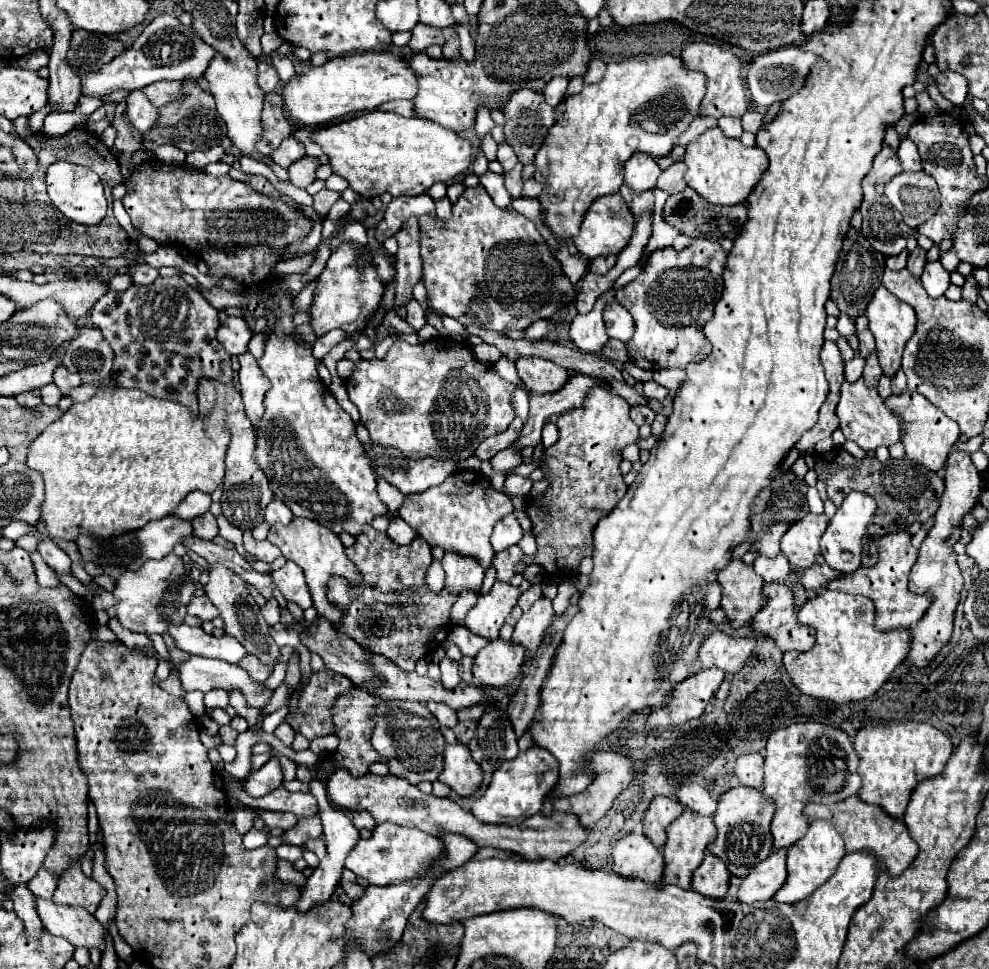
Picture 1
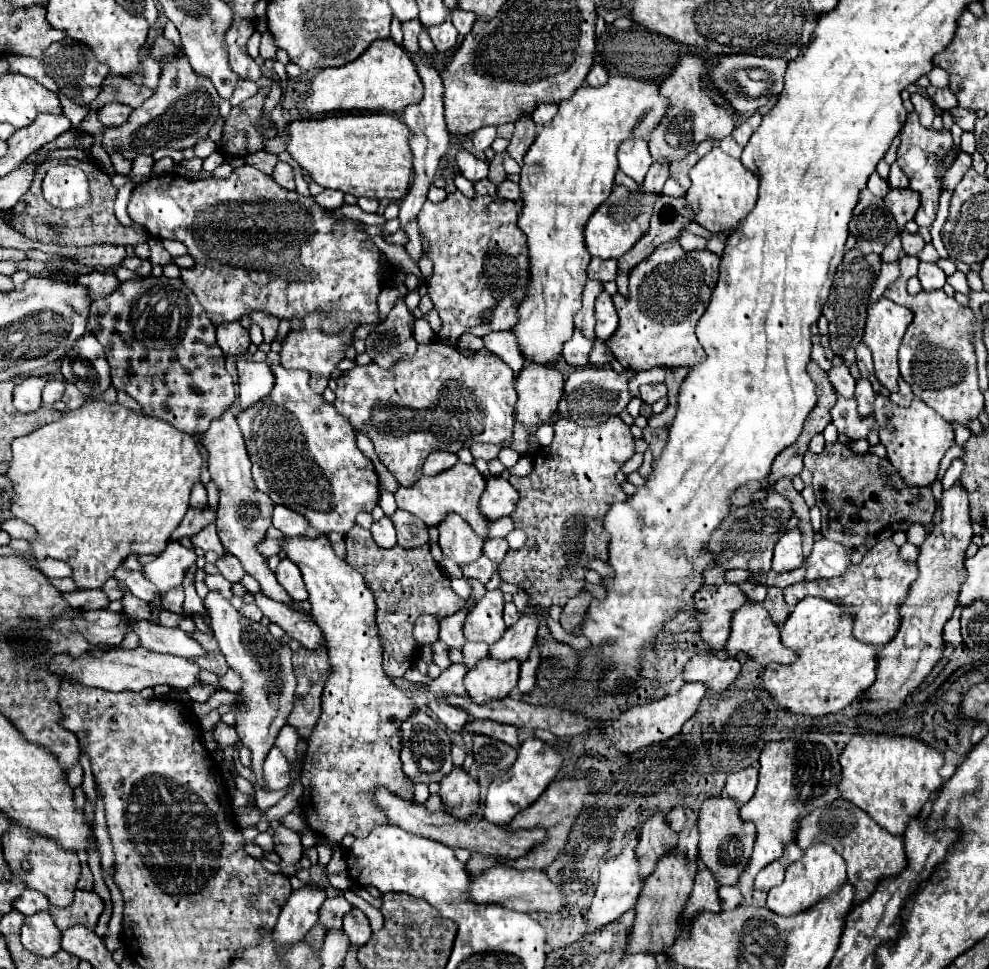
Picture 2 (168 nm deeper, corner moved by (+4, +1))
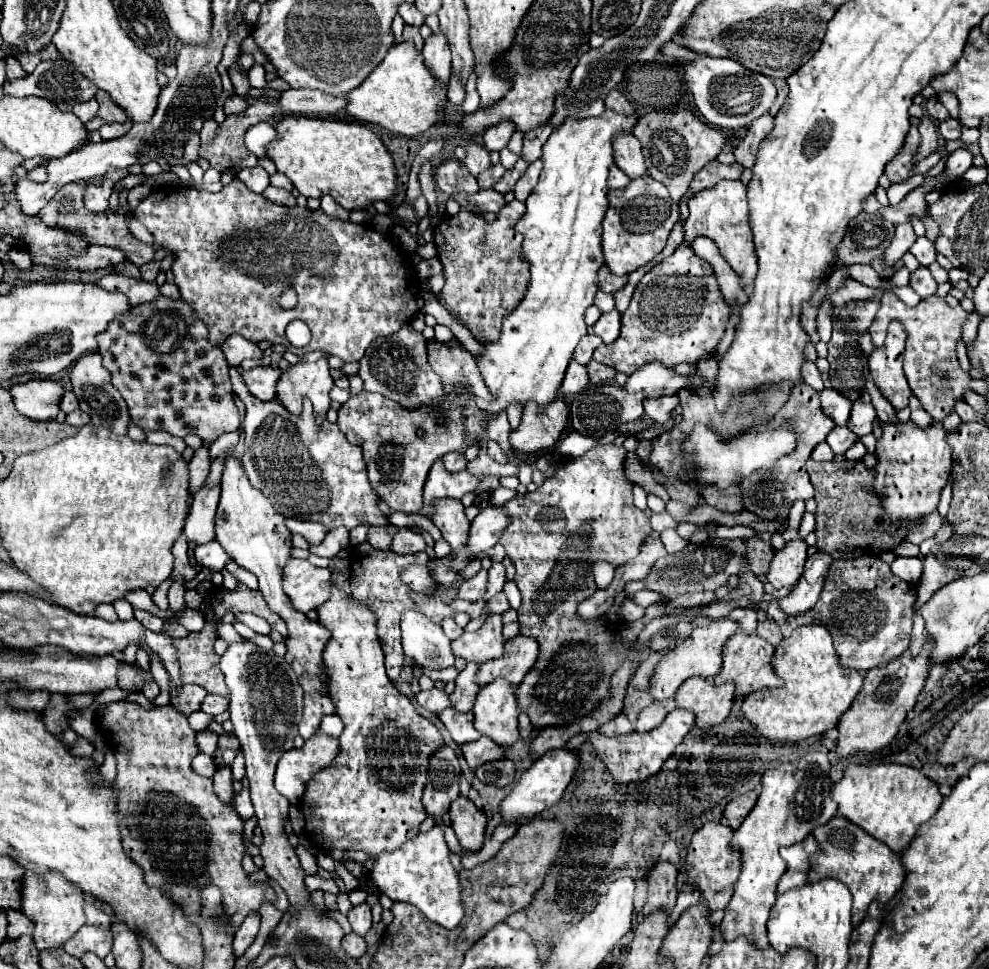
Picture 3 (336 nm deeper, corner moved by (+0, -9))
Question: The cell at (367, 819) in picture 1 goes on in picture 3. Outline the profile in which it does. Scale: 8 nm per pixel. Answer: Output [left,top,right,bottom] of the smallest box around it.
[300,580,444,856]

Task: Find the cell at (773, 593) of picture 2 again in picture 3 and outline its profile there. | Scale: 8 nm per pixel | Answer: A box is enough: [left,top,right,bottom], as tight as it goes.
[756,608,782,646]

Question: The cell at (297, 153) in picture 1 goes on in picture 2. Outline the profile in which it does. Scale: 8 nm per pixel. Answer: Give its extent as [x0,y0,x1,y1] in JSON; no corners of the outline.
[244,150,278,174]

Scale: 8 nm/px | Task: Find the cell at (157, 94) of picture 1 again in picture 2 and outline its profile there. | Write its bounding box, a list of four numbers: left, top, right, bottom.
[96,74,154,108]

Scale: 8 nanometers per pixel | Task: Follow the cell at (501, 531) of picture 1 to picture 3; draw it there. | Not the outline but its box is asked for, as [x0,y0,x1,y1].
[484,562,506,600]

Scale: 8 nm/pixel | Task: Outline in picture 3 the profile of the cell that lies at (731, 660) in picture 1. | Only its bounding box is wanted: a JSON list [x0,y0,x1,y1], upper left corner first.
[676,676,734,728]

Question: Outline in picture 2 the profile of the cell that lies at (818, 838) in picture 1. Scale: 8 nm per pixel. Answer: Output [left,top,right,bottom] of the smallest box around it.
[766,844,846,916]

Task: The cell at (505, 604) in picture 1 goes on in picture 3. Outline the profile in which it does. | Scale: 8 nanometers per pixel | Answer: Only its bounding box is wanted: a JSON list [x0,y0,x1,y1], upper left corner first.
[452,614,506,662]

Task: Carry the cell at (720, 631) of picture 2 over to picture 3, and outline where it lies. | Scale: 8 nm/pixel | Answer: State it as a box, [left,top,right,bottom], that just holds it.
[650,616,740,702]

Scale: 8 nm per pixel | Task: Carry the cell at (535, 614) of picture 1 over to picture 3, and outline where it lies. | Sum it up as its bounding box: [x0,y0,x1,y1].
[476,636,540,686]

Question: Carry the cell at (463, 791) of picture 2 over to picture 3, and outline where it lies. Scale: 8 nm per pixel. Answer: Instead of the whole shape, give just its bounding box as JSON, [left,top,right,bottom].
[450,796,486,852]

